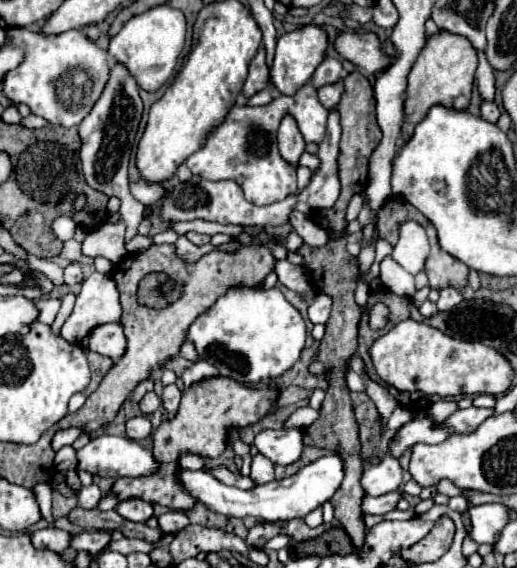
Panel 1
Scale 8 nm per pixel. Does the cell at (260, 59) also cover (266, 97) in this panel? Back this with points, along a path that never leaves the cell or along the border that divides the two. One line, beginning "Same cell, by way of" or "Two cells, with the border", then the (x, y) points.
Two cells, with the border (248, 98), (258, 93), (258, 91), (262, 91), (262, 89), (269, 87), (270, 85)

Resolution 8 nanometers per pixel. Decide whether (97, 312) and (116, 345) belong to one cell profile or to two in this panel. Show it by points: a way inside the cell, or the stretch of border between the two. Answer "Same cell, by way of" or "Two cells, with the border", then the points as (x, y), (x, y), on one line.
Two cells, with the border (87, 338), (87, 336), (90, 334), (90, 331), (92, 331), (92, 329), (94, 329), (94, 327), (97, 327), (98, 325), (120, 322)

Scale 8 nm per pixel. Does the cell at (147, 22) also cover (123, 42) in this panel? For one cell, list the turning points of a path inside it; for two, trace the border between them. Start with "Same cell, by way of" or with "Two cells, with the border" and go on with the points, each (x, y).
Same cell, by way of (135, 35)

